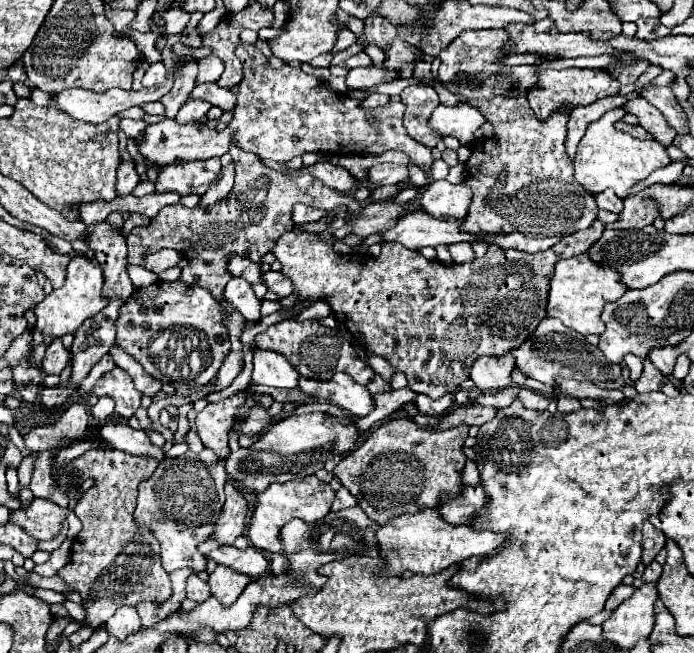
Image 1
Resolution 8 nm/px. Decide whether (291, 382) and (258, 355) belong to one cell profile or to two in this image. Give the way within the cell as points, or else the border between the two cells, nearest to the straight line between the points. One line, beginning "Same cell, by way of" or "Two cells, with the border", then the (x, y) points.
Same cell, by way of (274, 363)

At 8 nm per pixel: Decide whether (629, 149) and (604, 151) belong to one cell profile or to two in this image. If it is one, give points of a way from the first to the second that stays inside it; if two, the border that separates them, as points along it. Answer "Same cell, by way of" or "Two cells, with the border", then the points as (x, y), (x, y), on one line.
Same cell, by way of (618, 143)

